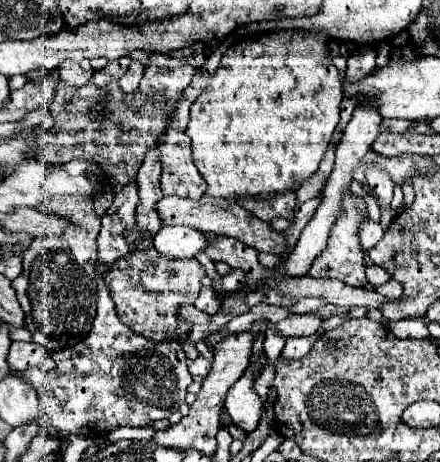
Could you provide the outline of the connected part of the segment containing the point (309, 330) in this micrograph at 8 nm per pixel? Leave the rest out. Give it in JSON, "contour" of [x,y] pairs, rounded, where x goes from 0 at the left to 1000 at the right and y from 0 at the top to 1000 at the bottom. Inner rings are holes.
{"contour":[[[659,680],[632,697],[632,723],[641,727],[705,727],[732,710],[736,688],[727,680]]]}

